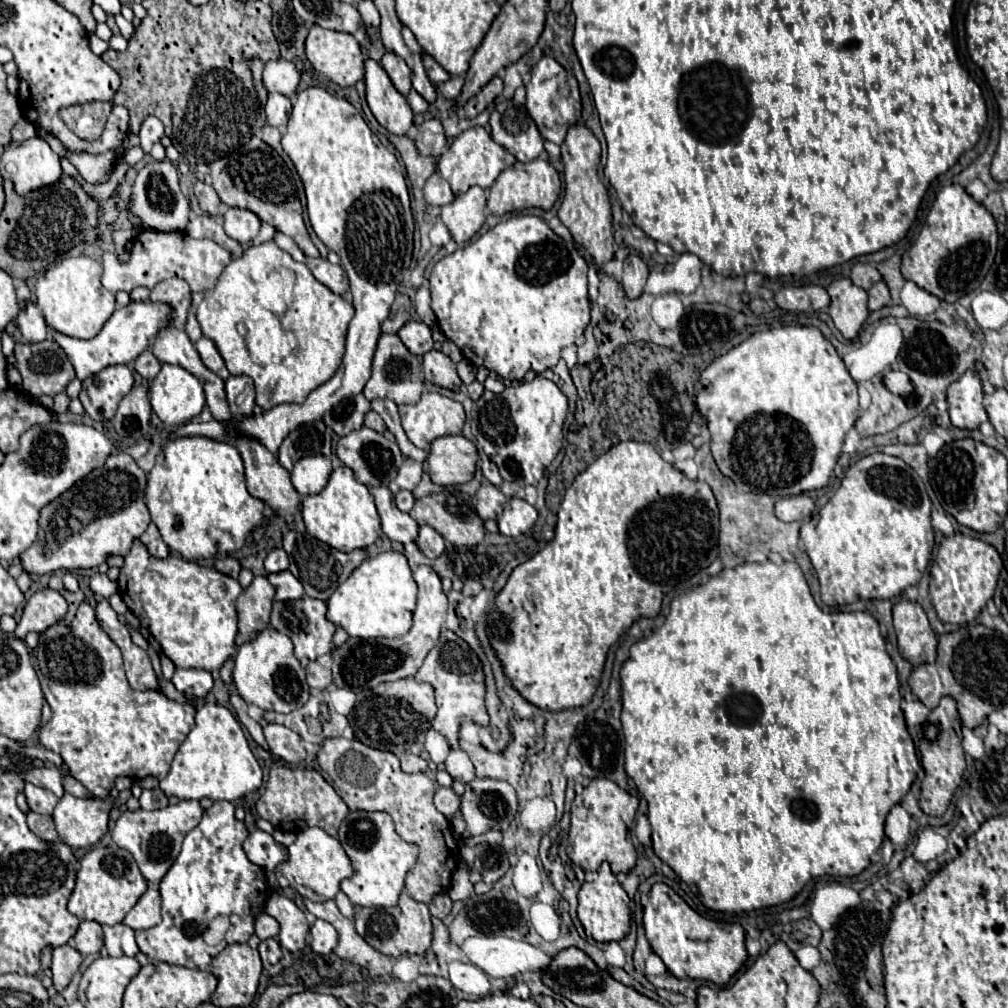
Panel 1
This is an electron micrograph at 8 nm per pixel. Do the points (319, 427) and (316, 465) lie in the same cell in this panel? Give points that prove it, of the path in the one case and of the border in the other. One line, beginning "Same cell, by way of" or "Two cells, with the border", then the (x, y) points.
Two cells, with the border (290, 471), (293, 469), (293, 466), (297, 463), (297, 460), (300, 460), (301, 458), (307, 456), (323, 455), (333, 457)

